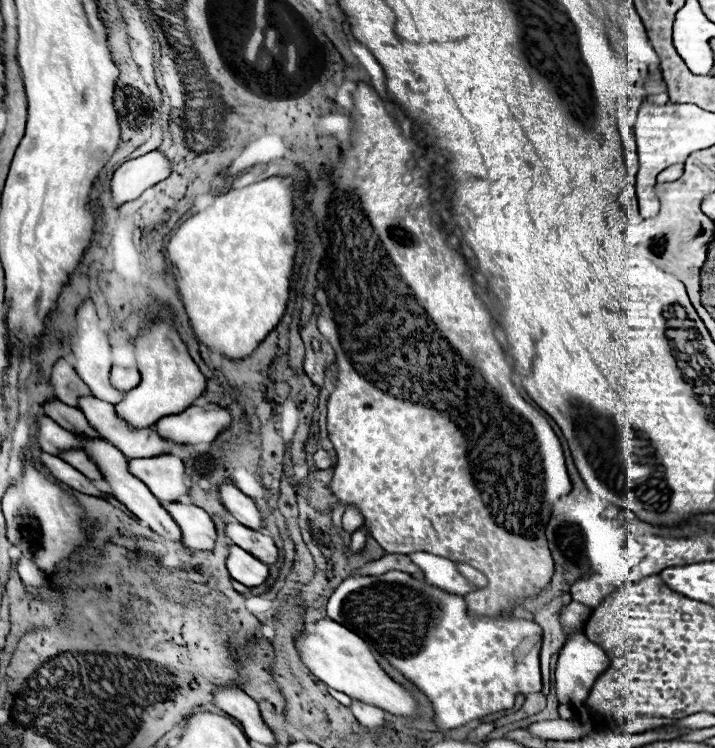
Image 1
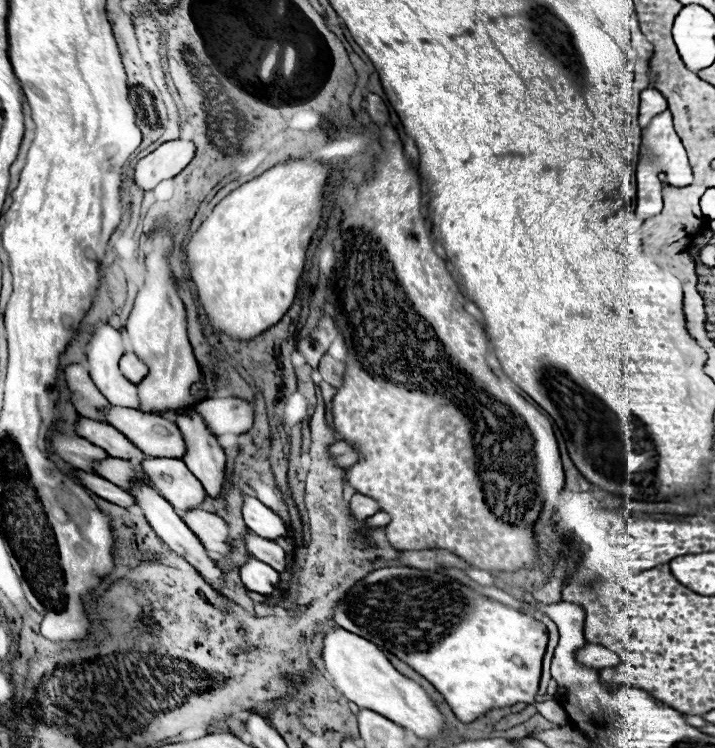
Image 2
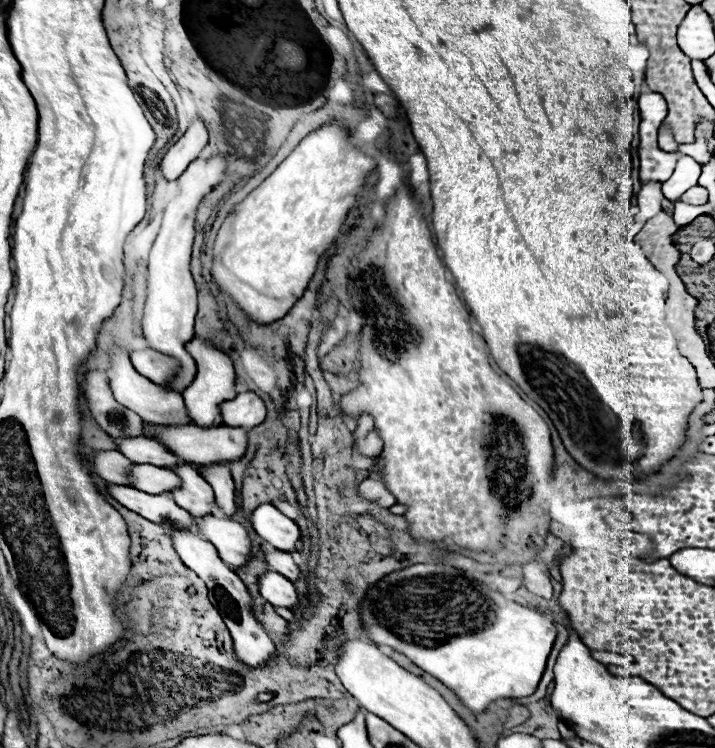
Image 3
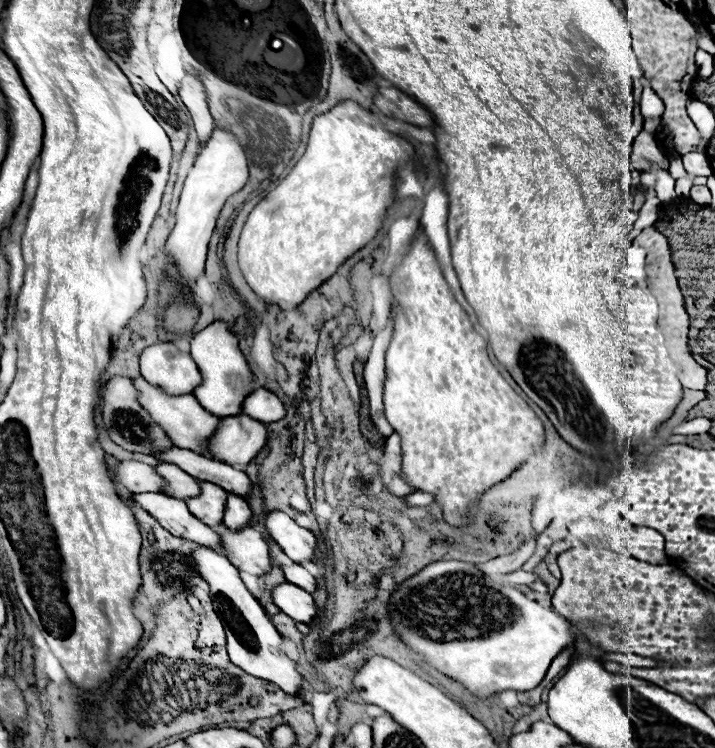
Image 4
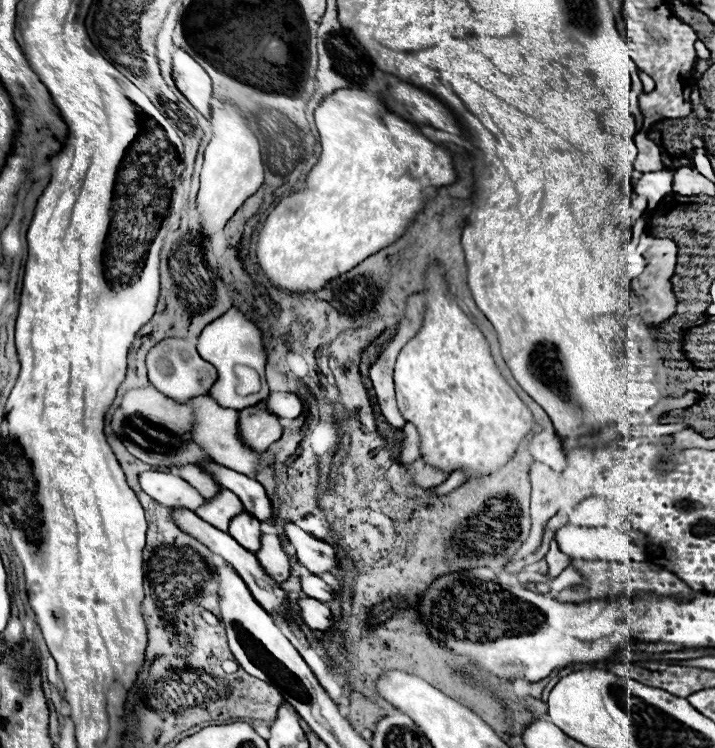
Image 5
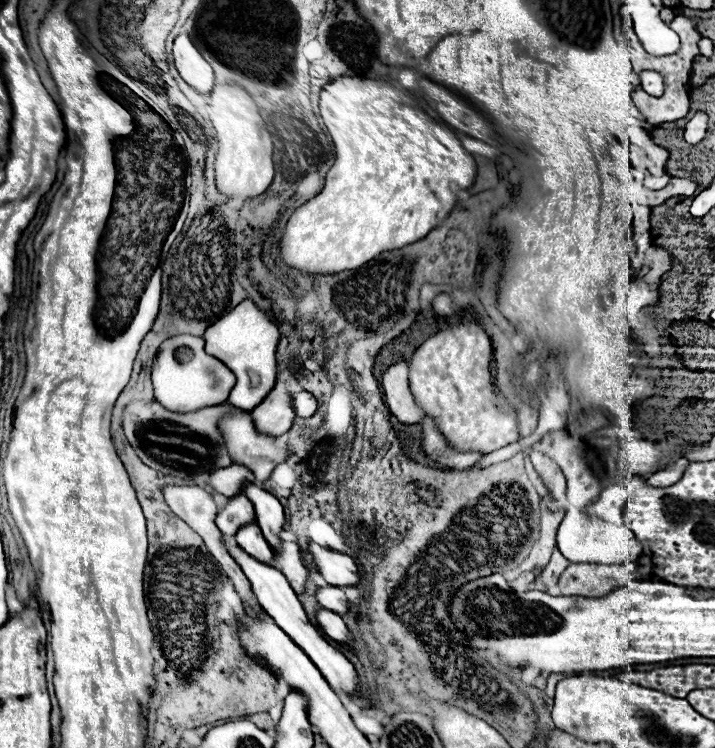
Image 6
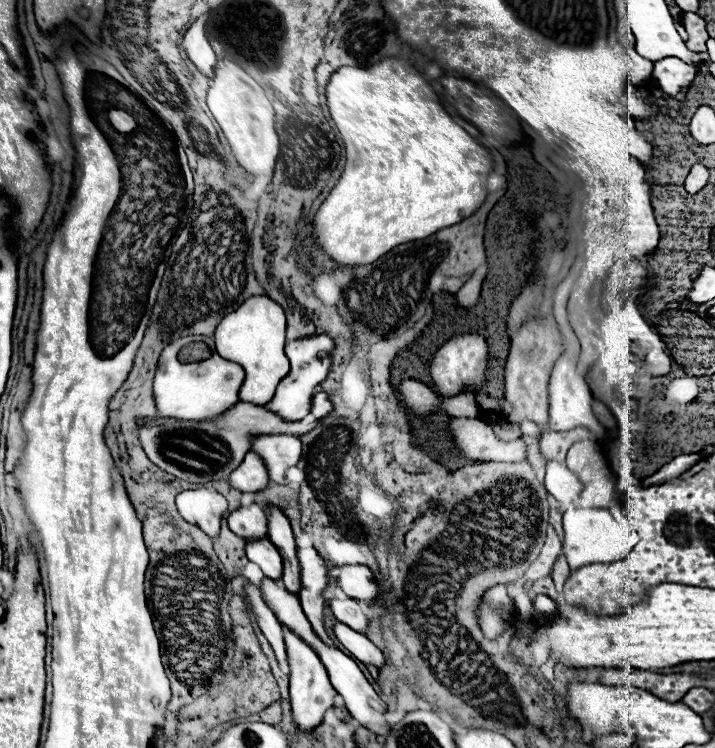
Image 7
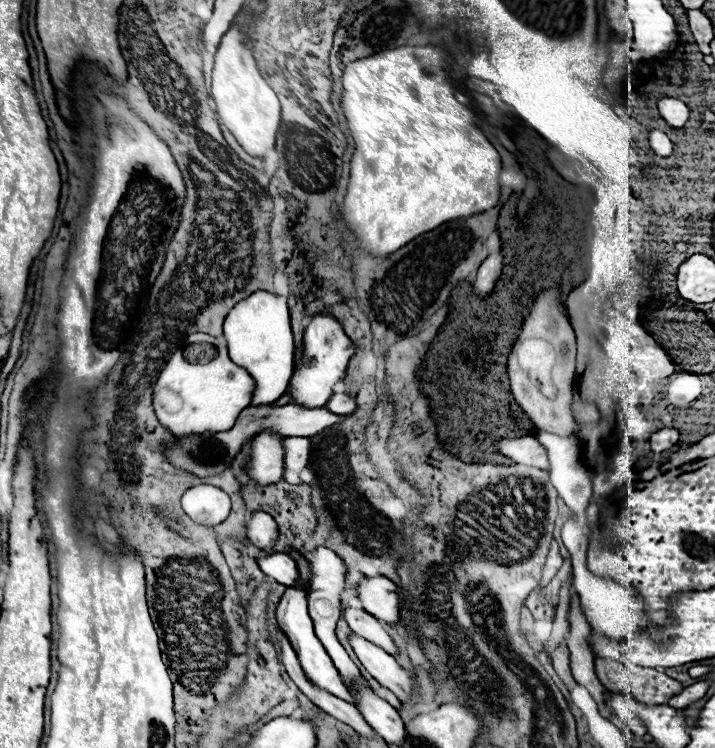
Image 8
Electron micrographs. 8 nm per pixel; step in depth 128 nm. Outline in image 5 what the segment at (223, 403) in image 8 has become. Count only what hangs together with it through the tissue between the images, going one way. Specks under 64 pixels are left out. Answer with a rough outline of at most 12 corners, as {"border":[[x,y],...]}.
{"border":[[184,338],[146,356],[148,378],[172,400],[208,396],[216,368]]}

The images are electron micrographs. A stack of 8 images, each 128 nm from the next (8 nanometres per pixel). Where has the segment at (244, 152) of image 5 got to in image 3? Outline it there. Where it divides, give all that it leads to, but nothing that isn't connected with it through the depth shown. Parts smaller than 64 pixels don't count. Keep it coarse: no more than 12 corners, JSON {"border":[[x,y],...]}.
{"border":[[224,154],[178,178],[150,250],[142,332],[174,356],[182,392],[196,376],[186,352],[198,290],[192,246],[200,202],[224,182]]}

